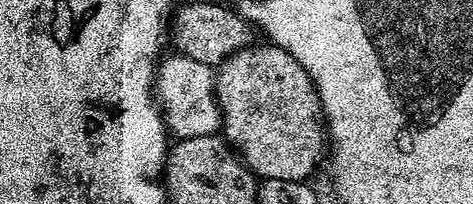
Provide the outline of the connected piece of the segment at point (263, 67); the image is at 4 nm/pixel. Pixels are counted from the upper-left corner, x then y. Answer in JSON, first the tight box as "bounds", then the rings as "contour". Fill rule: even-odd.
{"bounds":[215,42,327,182],"contour":[[[272,42],[264,43],[259,48],[250,46],[231,54],[216,69],[215,91],[217,104],[221,108],[223,136],[254,176],[261,180],[305,182],[327,152],[327,129],[325,117],[321,115],[319,94],[307,70],[303,70],[303,66],[299,66],[287,50]]]}

